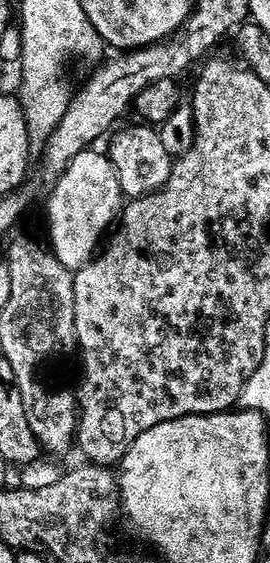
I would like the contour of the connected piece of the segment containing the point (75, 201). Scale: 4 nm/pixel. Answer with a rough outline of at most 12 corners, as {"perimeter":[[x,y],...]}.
{"perimeter":[[104,151],[71,158],[45,204],[48,247],[93,259],[123,207]]}

